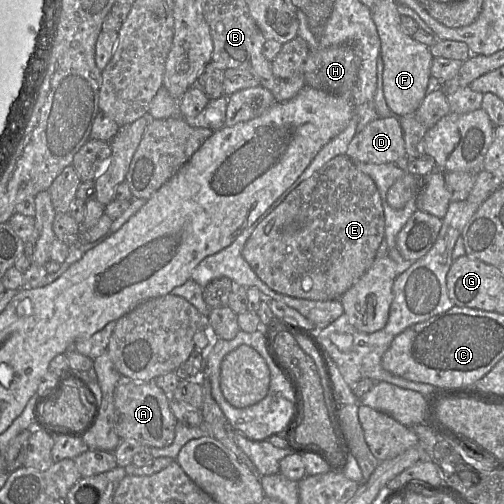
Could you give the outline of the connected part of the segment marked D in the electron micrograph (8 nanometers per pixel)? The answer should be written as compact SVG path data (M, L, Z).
M394 117L370 121L353 137L346 155L365 164L392 164L408 157L399 121Z

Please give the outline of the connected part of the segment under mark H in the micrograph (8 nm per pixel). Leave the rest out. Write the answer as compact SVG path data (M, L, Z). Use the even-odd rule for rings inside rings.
M300 37L282 45L281 51L271 61L274 76L279 80L302 75L306 86L322 90L331 94L352 98L353 89L357 84L360 57L349 45L342 44L315 50Z

